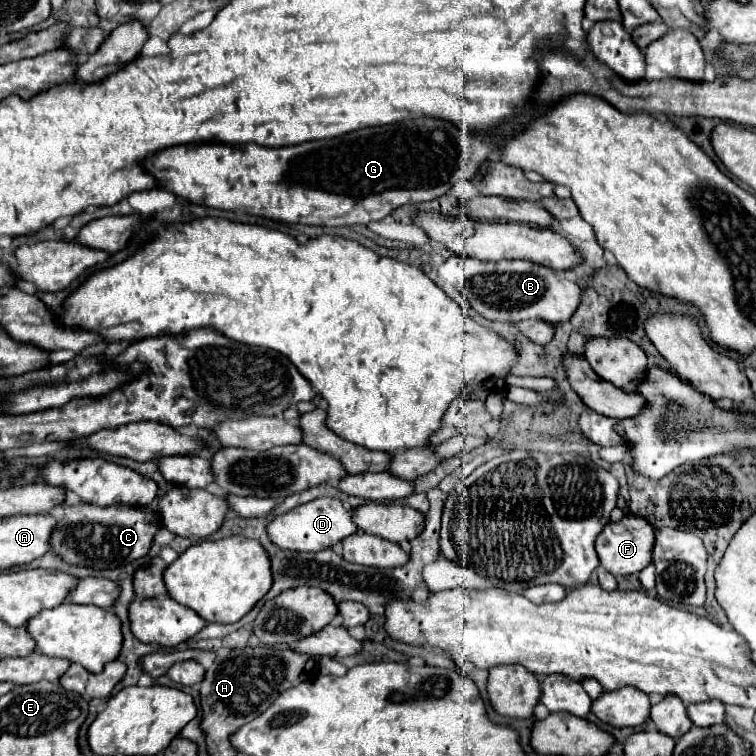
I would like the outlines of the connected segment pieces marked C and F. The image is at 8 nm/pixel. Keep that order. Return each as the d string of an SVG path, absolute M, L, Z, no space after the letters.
M76 504L66 506L62 520L54 526L50 536L50 550L60 556L66 564L106 570L126 564L126 560L138 560L148 554L154 534L160 528L160 520L154 510L136 508L136 506L94 506L94 504Z
M626 514L620 522L608 522L606 528L596 538L596 552L600 556L600 564L616 578L644 570L652 562L652 546L654 546L652 526L634 514Z

